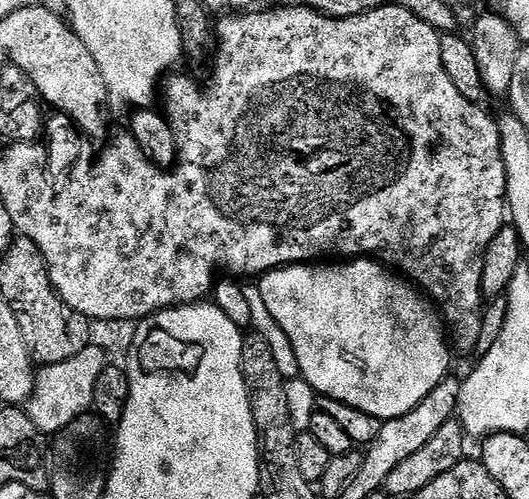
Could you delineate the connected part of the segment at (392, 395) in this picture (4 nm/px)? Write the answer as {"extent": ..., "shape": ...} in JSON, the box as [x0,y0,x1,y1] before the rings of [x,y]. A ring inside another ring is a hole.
{"extent":[258,259,453,422],"shape":[[[347,259],[342,263],[284,265],[282,269],[272,269],[270,273],[262,274],[258,286],[270,314],[280,324],[281,330],[285,331],[289,342],[293,345],[297,363],[300,364],[302,380],[308,381],[314,387],[316,394],[332,397],[333,400],[345,403],[349,407],[357,407],[385,422],[413,411],[413,407],[417,407],[417,403],[421,403],[421,399],[425,399],[425,395],[429,395],[429,391],[433,391],[433,387],[437,387],[437,383],[441,383],[449,375],[450,369],[447,368],[451,365],[453,353],[445,336],[445,325],[441,320],[440,310],[410,280],[404,279],[398,272],[392,271],[378,260]]]}

